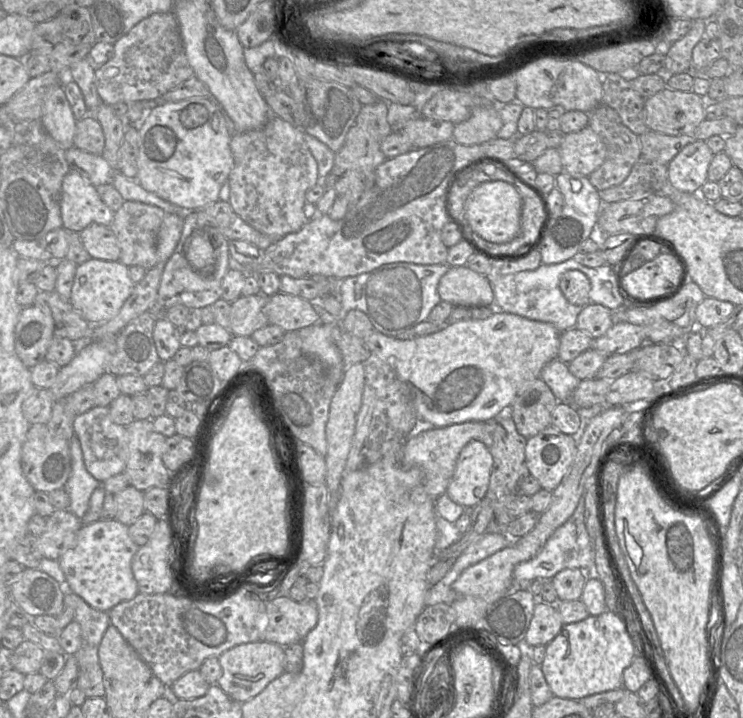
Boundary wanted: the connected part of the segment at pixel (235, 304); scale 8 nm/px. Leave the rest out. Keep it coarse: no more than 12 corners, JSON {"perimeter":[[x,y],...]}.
{"perimeter":[[263,294],[231,303],[232,336],[248,336],[269,324]]}

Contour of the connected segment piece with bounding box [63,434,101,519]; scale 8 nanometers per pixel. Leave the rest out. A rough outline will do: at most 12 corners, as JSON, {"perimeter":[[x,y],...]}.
{"perimeter":[[70,439],[71,473],[63,489],[69,510],[87,511],[101,485],[86,469],[81,444]]}

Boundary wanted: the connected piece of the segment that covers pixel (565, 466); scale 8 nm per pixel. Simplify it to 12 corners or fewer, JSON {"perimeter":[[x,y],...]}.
{"perimeter":[[550,425],[527,440],[529,473],[552,492],[568,473],[574,437]]}

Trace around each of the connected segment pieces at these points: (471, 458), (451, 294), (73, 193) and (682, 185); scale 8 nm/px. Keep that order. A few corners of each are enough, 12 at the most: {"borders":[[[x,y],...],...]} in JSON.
{"borders":[[[479,440],[460,451],[449,498],[471,509],[486,496],[493,458]],[[450,267],[438,293],[453,306],[494,306],[490,281]],[[73,170],[62,181],[63,228],[110,226],[115,213]],[[704,140],[667,165],[669,182],[699,194],[713,155]]]}

